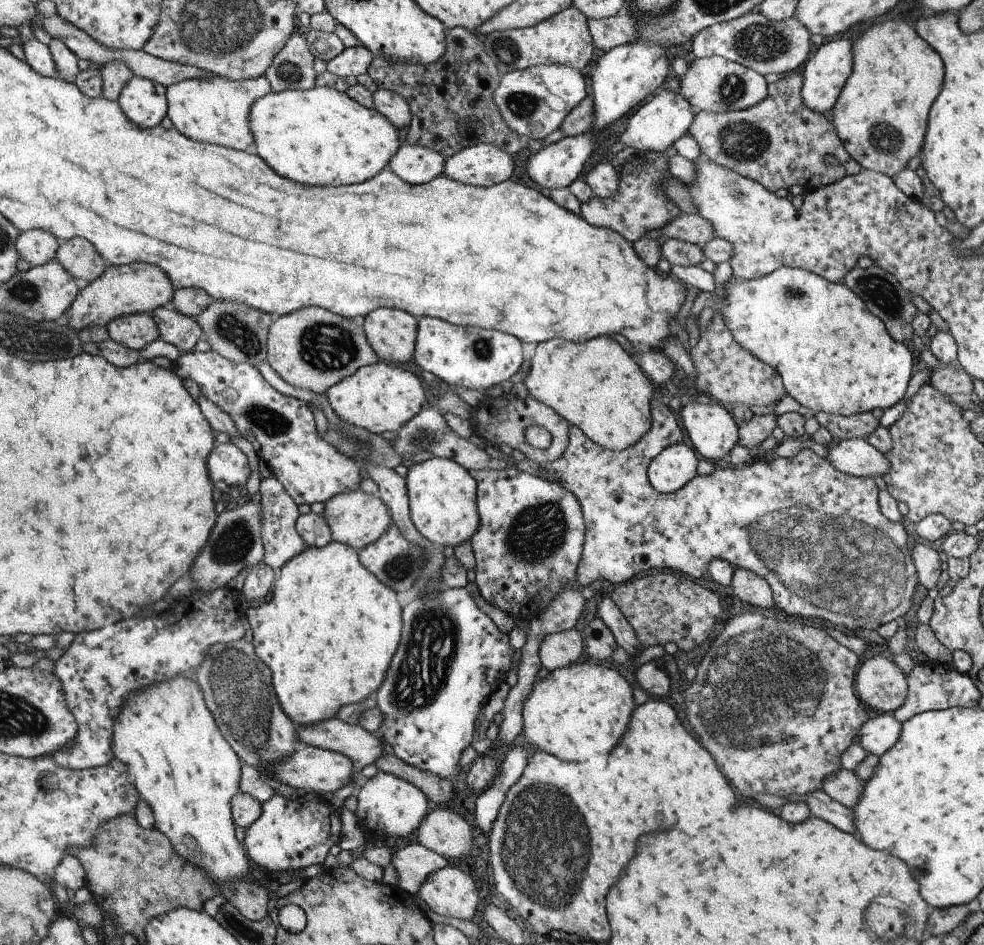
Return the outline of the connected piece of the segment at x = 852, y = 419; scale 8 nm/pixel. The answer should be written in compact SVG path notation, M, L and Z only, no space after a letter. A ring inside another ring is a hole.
M818 411L815 418L820 426L824 426L830 434L840 440L867 439L880 426L879 419L874 417L872 411L853 415L833 415Z

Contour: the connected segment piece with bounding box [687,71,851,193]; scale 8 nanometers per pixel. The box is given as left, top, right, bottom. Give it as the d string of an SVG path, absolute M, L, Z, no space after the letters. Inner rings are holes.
M790 71L781 75L777 82L768 83L766 98L753 107L721 113L708 111L696 113L687 134L698 142L704 157L721 167L727 167L743 177L759 182L766 190L773 193L780 188L789 189L794 184L803 186L807 192L838 182L847 175L845 164L851 156L838 138L830 117L811 110L803 103L802 87L803 76L798 72ZM826 154L832 154L836 158L836 164L827 166L824 163Z

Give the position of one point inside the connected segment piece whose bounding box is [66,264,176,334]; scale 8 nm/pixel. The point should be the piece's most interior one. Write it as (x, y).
(123, 290)

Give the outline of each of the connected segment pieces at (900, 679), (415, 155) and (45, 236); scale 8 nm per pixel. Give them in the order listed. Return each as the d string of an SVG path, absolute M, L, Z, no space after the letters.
M877 655L866 660L855 678L856 696L878 712L893 713L906 700L908 687L905 674L890 655Z
M403 142L398 152L390 159L388 167L396 176L400 176L404 182L410 182L410 184L424 184L443 174L444 163L444 158L438 151L435 151L434 148L429 149L419 145L411 146Z
M30 230L22 232L15 243L21 257L32 266L36 266L54 260L61 242L50 232Z

